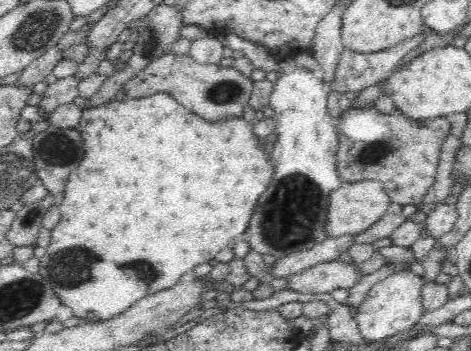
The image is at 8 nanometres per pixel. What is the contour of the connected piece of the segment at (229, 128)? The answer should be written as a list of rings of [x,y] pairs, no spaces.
[[[164,92],[152,96],[108,101],[93,107],[85,106],[81,121],[76,126],[83,138],[85,153],[77,166],[78,170],[69,174],[63,192],[64,201],[59,205],[60,222],[51,230],[51,240],[46,247],[45,255],[39,258],[39,272],[48,279],[48,283],[56,291],[62,304],[70,306],[75,316],[86,321],[111,319],[130,308],[141,298],[174,286],[179,282],[182,274],[194,270],[198,264],[208,263],[233,241],[244,238],[251,216],[254,215],[262,193],[266,192],[274,174],[274,166],[270,164],[269,157],[264,153],[264,148],[260,145],[259,138],[254,134],[252,126],[253,124],[244,117],[231,116],[219,121],[208,121],[184,108],[184,105],[178,103],[174,97]]]

